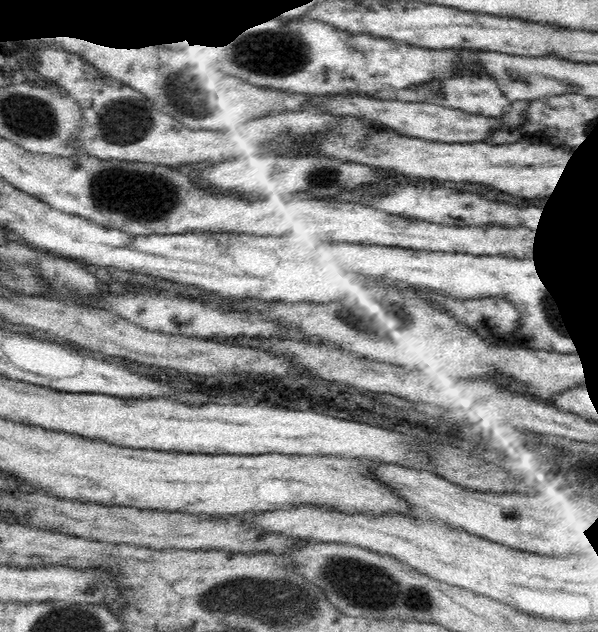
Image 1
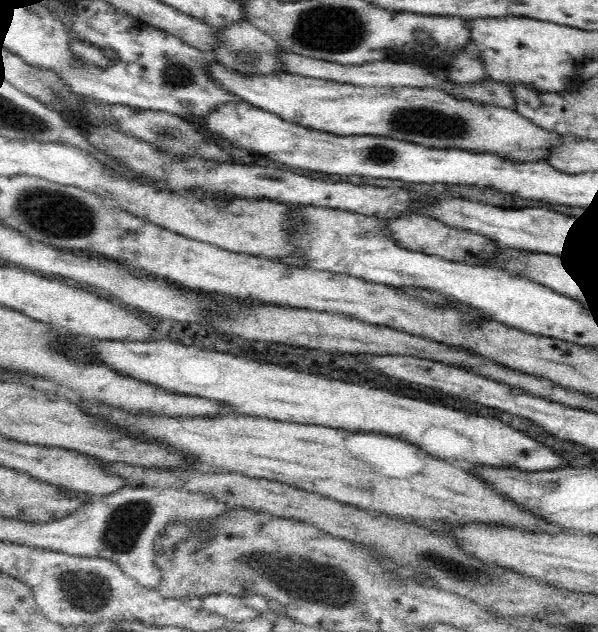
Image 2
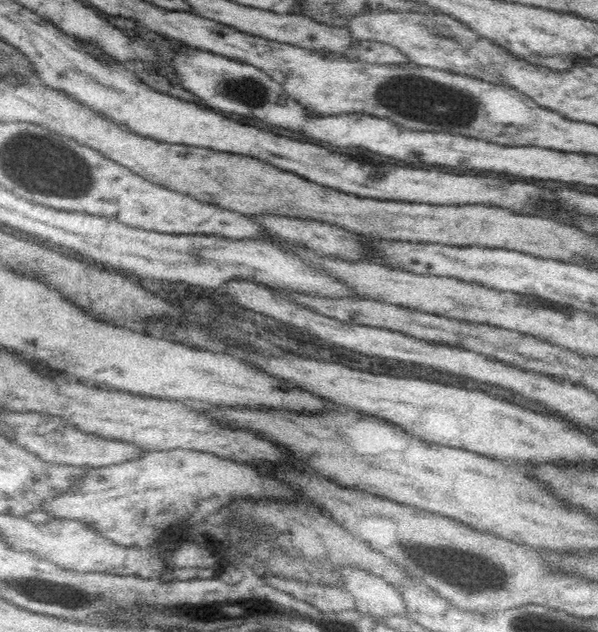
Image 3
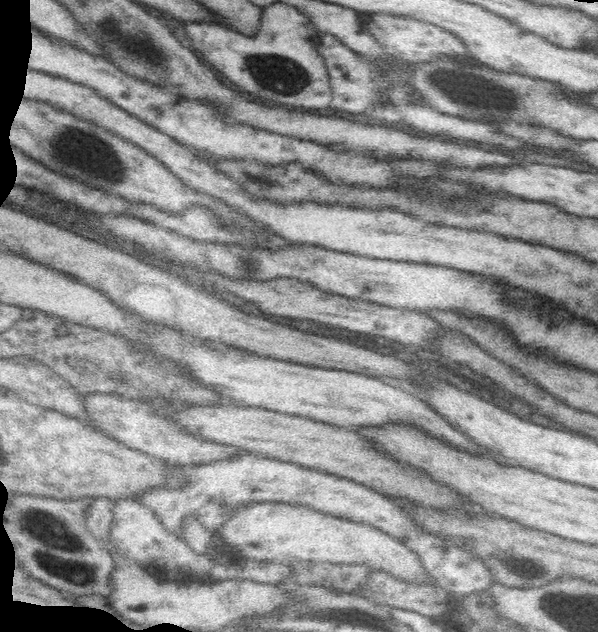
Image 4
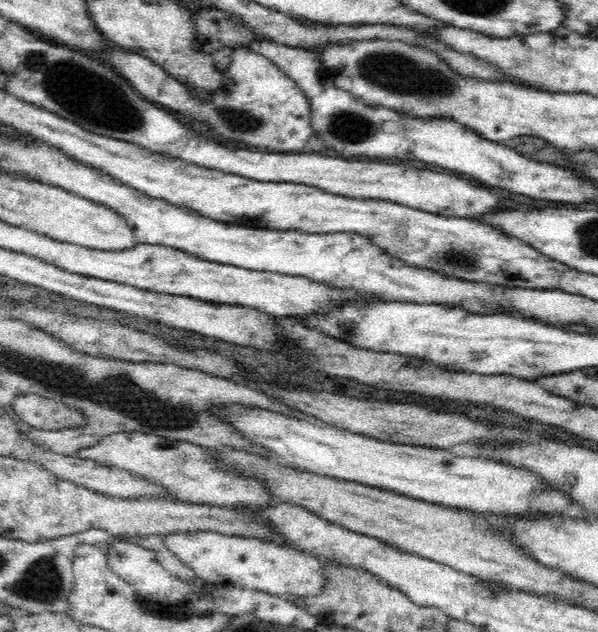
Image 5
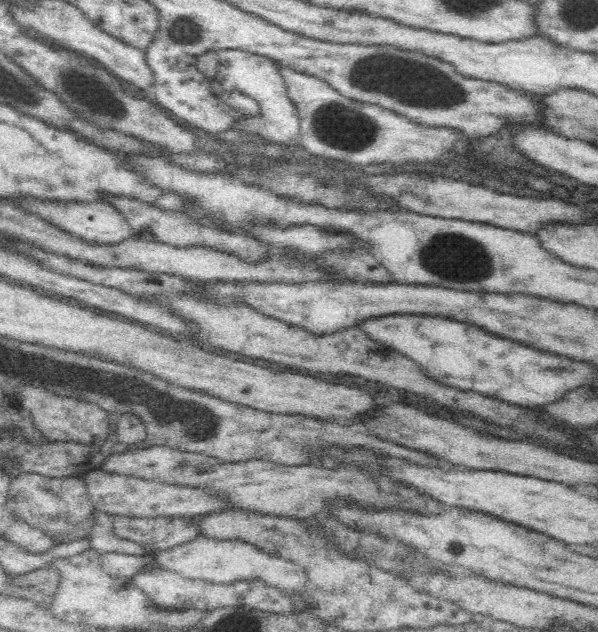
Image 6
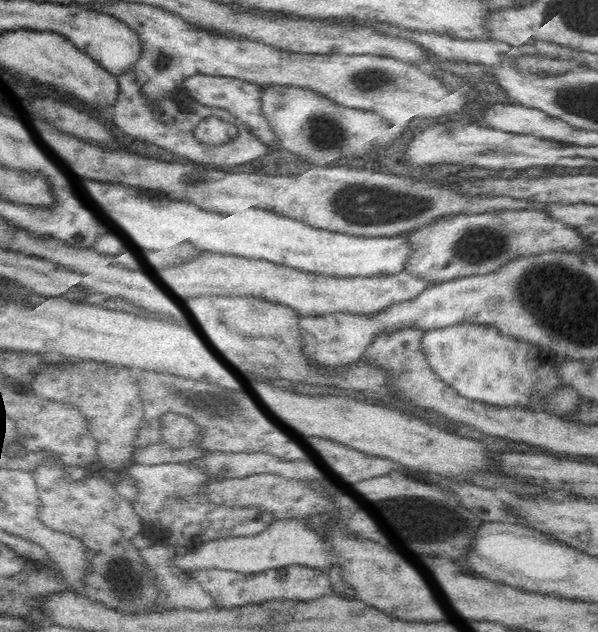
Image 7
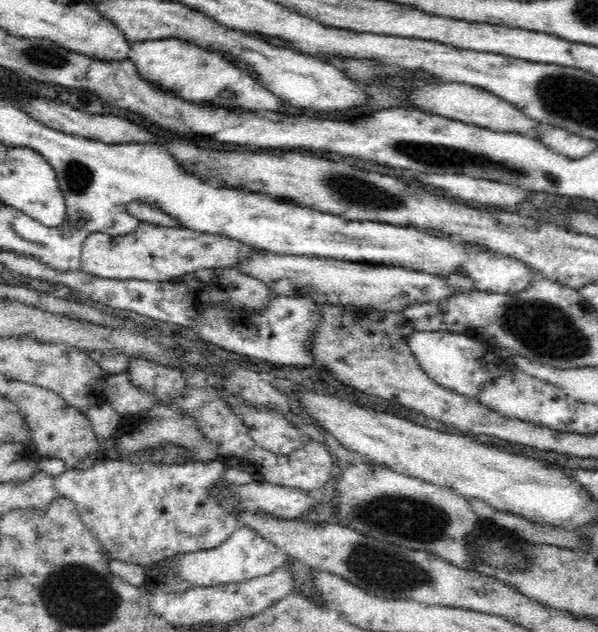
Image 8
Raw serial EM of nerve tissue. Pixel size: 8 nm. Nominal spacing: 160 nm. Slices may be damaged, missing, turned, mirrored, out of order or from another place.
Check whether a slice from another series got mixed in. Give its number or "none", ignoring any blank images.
none

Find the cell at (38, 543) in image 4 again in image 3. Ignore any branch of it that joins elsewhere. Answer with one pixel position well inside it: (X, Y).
(200, 605)

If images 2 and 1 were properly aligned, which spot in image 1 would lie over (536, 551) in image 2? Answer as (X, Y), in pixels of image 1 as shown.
(511, 580)

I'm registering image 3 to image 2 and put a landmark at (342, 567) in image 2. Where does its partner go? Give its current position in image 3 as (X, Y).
(316, 535)

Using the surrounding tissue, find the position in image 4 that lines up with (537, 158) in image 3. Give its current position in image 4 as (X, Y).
(591, 152)

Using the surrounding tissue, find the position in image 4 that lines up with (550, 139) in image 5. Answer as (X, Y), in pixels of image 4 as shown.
(597, 117)

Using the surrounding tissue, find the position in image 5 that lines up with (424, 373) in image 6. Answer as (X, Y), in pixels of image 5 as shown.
(423, 372)

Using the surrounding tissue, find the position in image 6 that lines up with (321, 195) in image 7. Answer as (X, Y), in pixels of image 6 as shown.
(310, 185)

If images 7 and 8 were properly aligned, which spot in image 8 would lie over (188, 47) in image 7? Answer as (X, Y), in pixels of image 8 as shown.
(212, 15)

